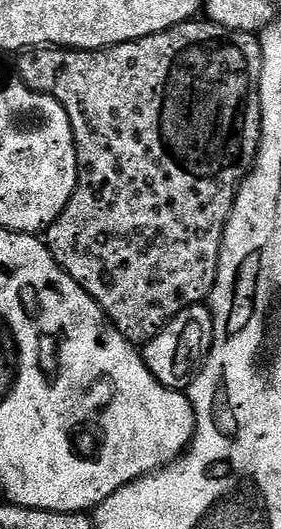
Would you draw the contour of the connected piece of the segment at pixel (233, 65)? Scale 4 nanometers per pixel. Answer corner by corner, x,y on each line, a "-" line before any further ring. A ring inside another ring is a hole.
192,20
182,22
180,26
174,26
165,32
157,32
153,36
106,46
103,50
41,46
22,51
18,58
17,73
20,80
31,90
53,96
53,100
57,100
57,104
65,108
75,137
79,165
77,189
73,192
65,212
61,212
61,216
45,232
47,247
51,249
59,267
77,285
85,288
89,296
93,296
93,300
106,312
107,319
115,325
117,332
121,332
121,336
136,344
150,344
162,330
167,329
177,312
206,303
217,280
223,233
235,207
235,196
239,193
239,187
255,166
263,135
263,113
259,95
263,57
258,37
226,30
206,20

